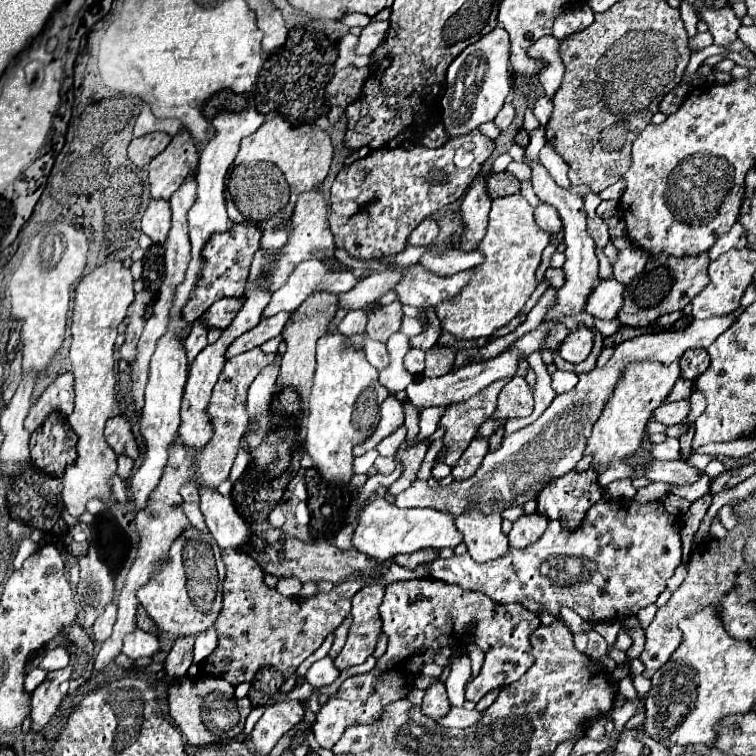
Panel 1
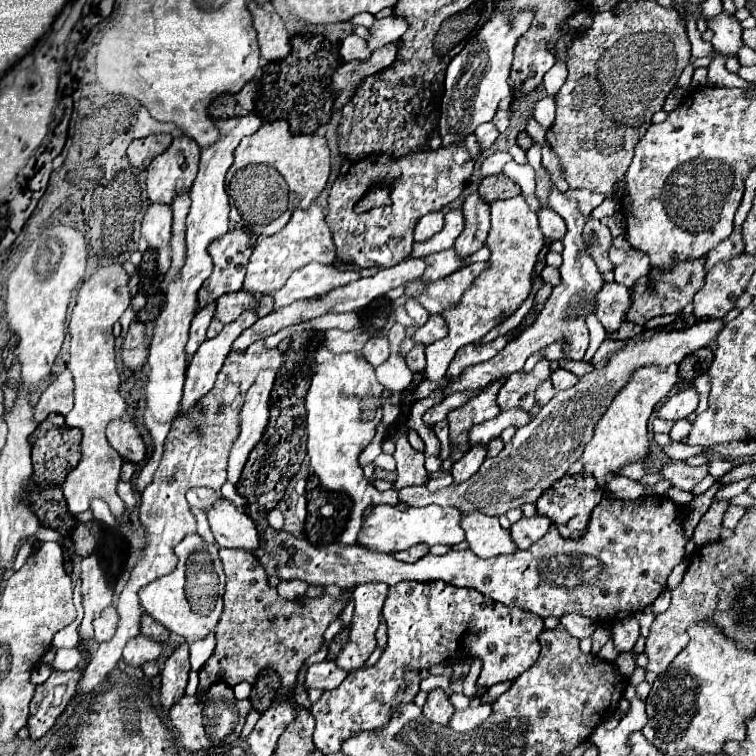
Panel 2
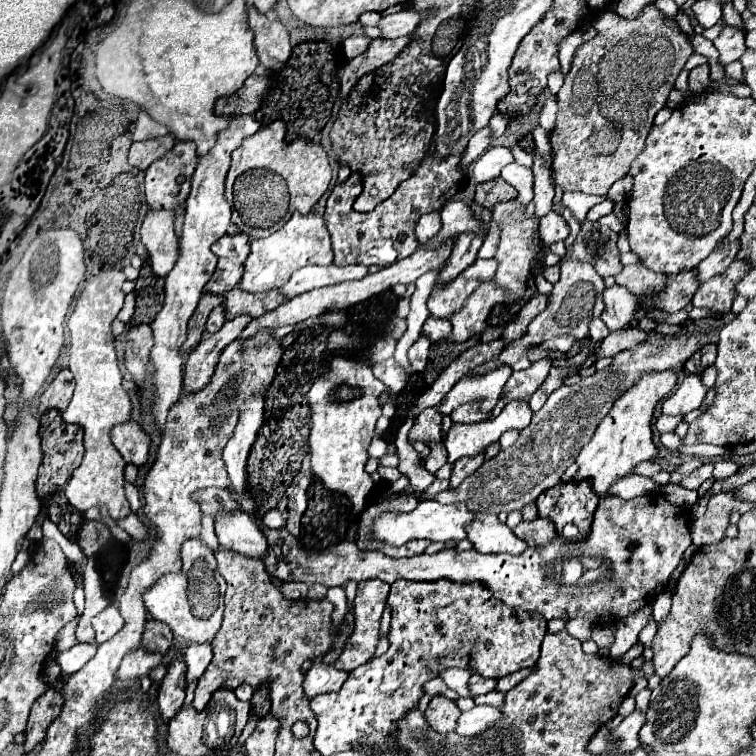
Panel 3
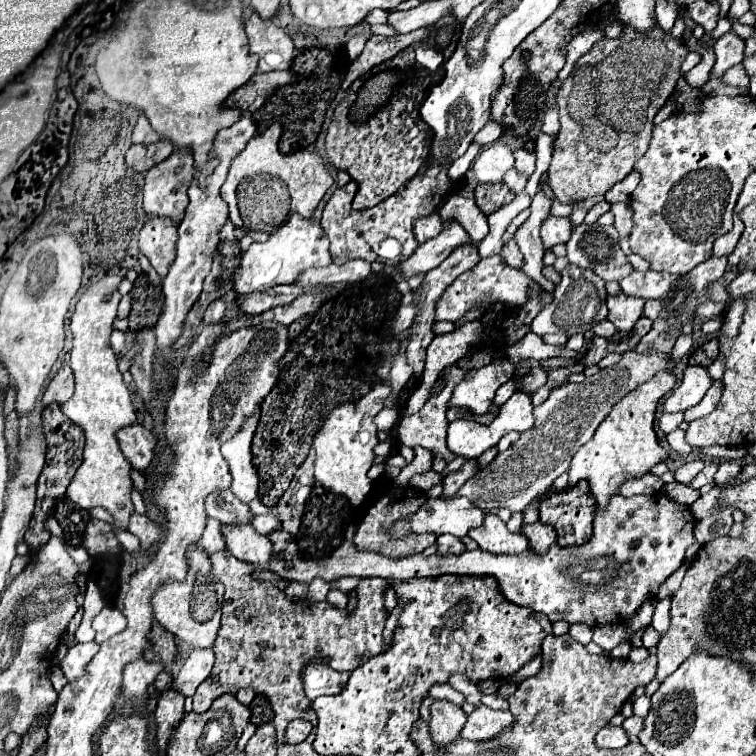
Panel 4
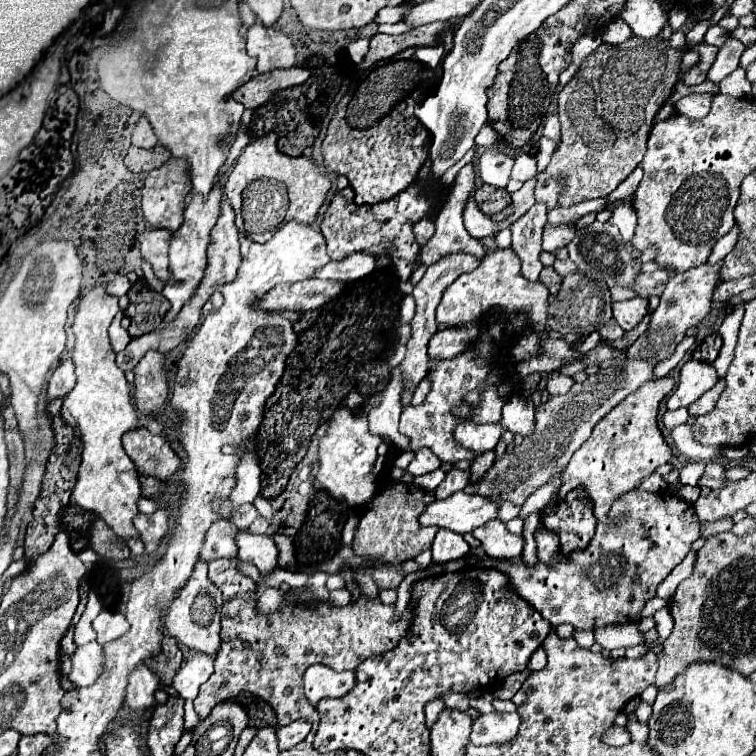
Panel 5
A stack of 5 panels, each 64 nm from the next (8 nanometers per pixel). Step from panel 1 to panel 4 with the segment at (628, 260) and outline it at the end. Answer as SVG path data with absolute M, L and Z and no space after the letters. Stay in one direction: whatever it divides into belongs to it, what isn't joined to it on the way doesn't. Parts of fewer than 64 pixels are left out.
M634 270L630 276L626 276L620 286L626 294L632 296L642 296L642 298L662 298L668 290L670 284L674 284L676 278L672 278L668 272L638 272Z

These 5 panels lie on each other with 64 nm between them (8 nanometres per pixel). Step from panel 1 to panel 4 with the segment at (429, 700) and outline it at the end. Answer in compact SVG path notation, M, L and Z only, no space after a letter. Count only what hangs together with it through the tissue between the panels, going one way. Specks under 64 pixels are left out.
M436 700L432 706L432 720L430 720L430 734L436 748L446 748L454 740L460 738L462 726L466 724L466 714L456 704L446 700Z

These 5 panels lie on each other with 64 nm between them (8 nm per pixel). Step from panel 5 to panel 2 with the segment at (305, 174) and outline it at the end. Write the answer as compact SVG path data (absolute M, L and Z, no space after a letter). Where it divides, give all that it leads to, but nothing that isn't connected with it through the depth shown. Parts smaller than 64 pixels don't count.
M274 120L268 124L262 124L260 130L252 136L242 138L234 152L234 164L228 170L226 184L230 184L232 176L246 168L246 166L256 166L256 164L266 164L278 170L282 178L288 184L290 190L290 208L296 204L296 200L302 204L302 208L310 206L326 188L328 176L330 176L330 150L326 146L326 140L318 134L290 134L288 122L286 120Z

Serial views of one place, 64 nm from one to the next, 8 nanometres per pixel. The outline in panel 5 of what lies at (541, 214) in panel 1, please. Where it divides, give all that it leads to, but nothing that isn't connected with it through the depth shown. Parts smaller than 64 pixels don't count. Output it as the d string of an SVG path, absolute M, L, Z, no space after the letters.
M546 226L542 236L542 248L546 252L556 252L562 246L568 246L574 238L576 226Z

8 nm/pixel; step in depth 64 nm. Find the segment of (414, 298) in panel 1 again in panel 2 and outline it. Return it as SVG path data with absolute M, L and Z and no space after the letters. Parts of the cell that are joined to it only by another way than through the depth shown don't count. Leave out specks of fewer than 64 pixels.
M474 262L458 272L430 282L430 284L420 284L420 280L408 282L406 284L406 294L408 296L418 296L420 304L430 312L430 314L442 314L442 310L454 306L460 302L462 294L472 286L474 278L482 272L488 270L488 262Z

